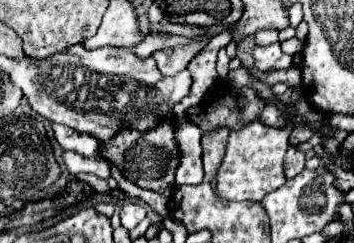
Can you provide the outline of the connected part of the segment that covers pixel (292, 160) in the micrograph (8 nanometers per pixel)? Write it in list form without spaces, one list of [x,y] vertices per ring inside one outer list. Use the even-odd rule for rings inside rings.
[[[290,147],[286,151],[286,159],[284,159],[284,171],[286,171],[286,177],[296,177],[302,169],[304,169],[304,151],[300,151],[298,147]]]

